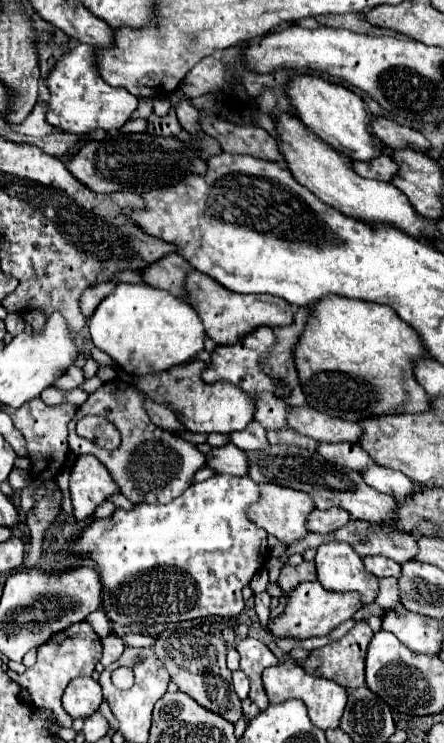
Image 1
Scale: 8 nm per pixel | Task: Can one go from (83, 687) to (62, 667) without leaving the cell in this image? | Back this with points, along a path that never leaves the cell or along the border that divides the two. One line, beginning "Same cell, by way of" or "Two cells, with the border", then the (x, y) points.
Two cells, with the border (73, 719), (61, 705), (62, 696), (64, 695), (64, 692), (66, 691), (68, 684), (70, 684), (70, 682), (77, 677), (95, 676)

